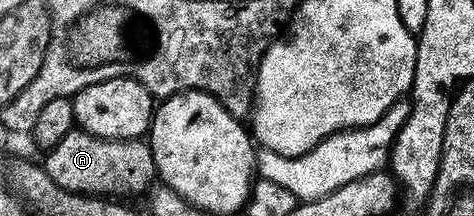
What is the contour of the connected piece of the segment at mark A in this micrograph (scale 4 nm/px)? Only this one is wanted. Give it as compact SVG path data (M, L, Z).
M80 126L74 128L71 134L63 138L54 148L48 149L43 167L51 182L68 192L77 192L81 196L100 196L102 198L131 198L148 193L158 179L157 167L153 151L148 139L139 140L112 140L111 138L99 138L92 136L90 132L84 132Z

